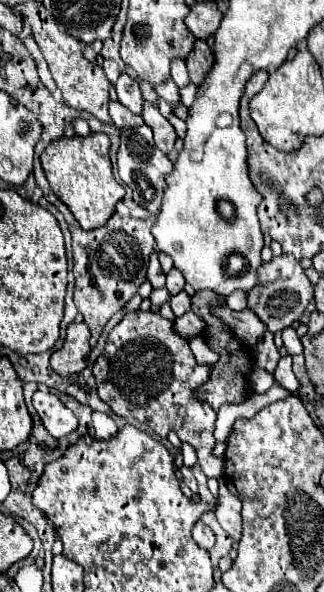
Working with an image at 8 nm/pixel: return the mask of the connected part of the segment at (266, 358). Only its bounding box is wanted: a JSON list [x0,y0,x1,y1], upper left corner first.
[253,331,281,373]

